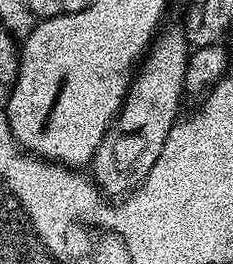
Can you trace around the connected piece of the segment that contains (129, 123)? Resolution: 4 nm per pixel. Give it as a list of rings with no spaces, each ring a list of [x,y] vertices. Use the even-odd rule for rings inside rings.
[[[163,23],[157,32],[158,37],[155,38],[150,53],[147,56],[145,53],[140,67],[135,71],[134,79],[131,80],[130,88],[126,92],[126,100],[110,123],[110,129],[104,134],[92,161],[92,179],[97,184],[99,192],[110,198],[125,198],[141,186],[144,178],[148,178],[152,166],[156,166],[156,158],[160,158],[160,150],[164,150],[164,142],[168,142],[168,134],[180,118],[178,107],[182,104],[182,96],[184,97],[186,64],[190,61],[192,49],[186,42],[186,30],[181,23]]]

